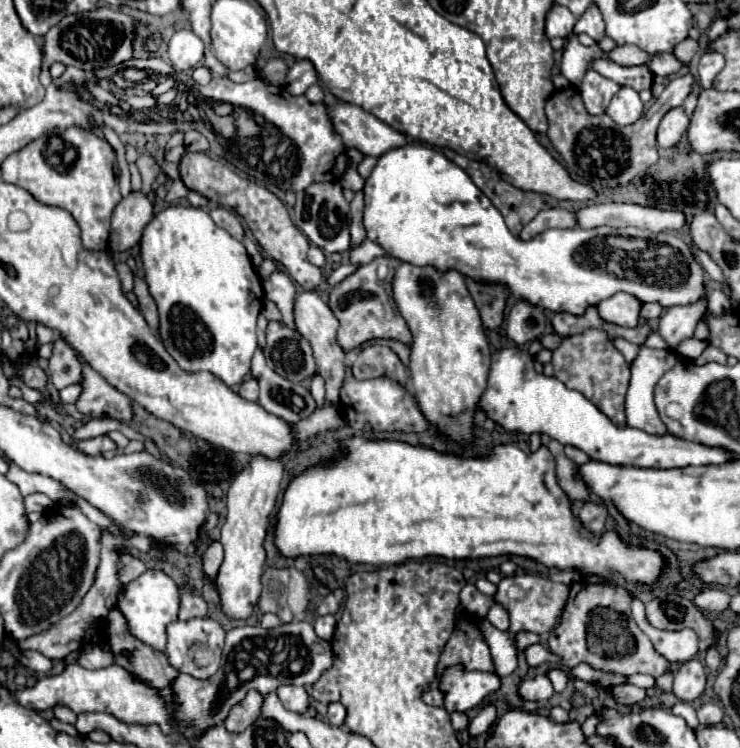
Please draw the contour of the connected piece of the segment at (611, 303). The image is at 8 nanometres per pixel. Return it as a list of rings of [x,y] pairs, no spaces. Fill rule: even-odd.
[[[617,292],[615,296],[597,304],[597,312],[605,322],[625,328],[635,328],[639,324],[639,310],[641,302],[625,292]]]

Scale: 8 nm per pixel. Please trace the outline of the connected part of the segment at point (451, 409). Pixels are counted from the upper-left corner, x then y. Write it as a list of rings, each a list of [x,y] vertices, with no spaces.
[[[401,262],[393,278],[393,300],[413,334],[409,370],[421,412],[439,426],[441,434],[469,442],[475,404],[487,386],[491,350],[463,274]]]

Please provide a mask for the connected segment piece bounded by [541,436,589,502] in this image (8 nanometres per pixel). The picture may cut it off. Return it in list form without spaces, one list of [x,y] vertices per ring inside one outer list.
[[[541,436],[543,438],[543,446],[549,448],[549,452],[557,458],[557,480],[561,484],[561,488],[569,494],[569,498],[575,500],[589,500],[589,490],[585,486],[585,482],[581,480],[579,474],[579,466],[569,460],[563,452],[563,444],[551,440],[549,436]]]

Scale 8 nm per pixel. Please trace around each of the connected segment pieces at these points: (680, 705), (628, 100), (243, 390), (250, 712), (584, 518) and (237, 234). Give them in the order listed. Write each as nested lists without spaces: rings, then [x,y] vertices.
[[[677,702],[673,706],[673,714],[685,718],[685,722],[687,722],[689,728],[697,728],[697,724],[699,724],[697,722],[697,716],[695,716],[695,708],[689,702]]]
[[[623,86],[611,100],[611,104],[607,106],[607,114],[621,126],[627,126],[627,124],[633,124],[637,122],[641,116],[643,116],[643,102],[639,98],[639,94],[629,88],[629,86]]]
[[[247,378],[241,386],[239,386],[239,396],[249,400],[249,402],[257,402],[257,394],[259,394],[259,386],[257,386],[257,380],[253,378]]]
[[[247,692],[245,700],[231,708],[229,716],[225,718],[225,728],[229,732],[245,730],[249,724],[253,724],[257,720],[257,712],[259,712],[261,704],[263,704],[263,696],[259,692]]]
[[[599,502],[583,504],[581,510],[579,510],[579,520],[581,520],[583,528],[599,534],[603,530],[603,526],[605,526],[605,520],[607,520],[605,504],[599,504]]]
[[[213,208],[209,212],[209,216],[213,218],[213,222],[219,226],[219,228],[225,228],[233,238],[241,240],[243,238],[243,226],[241,226],[241,220],[237,214],[225,210],[225,208]]]

